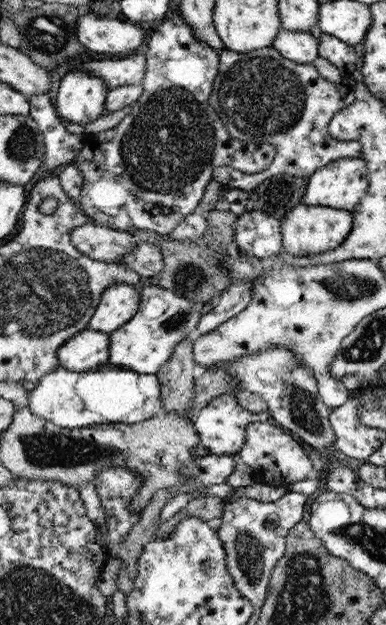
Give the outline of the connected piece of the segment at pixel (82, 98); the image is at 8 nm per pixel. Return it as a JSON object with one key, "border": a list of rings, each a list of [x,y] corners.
{"border":[[[85,69],[71,70],[60,85],[58,111],[65,121],[88,125],[107,112],[110,90],[99,75]]]}

